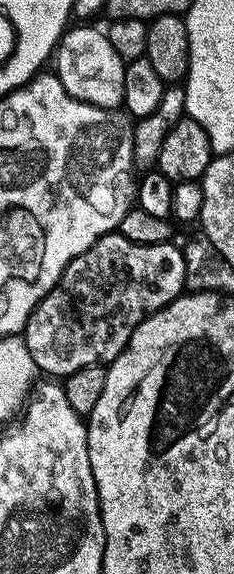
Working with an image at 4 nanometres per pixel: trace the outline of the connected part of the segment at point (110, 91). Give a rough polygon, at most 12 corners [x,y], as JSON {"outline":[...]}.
{"outline":[[66,28],[55,75],[75,99],[124,106],[125,62],[108,32]]}

